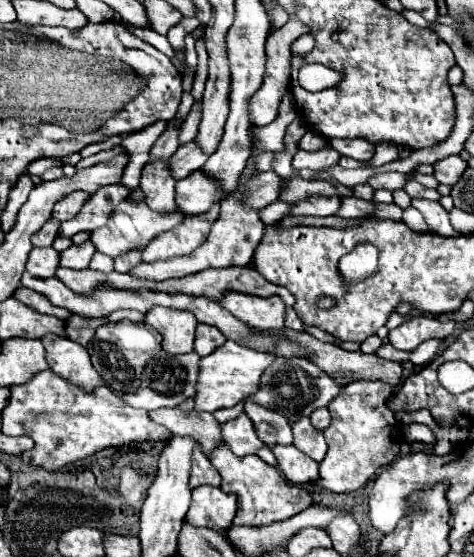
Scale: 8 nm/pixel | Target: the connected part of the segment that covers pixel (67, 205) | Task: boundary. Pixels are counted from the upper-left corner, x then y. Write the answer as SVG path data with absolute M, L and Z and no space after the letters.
M72 191L70 195L62 197L56 205L54 205L54 211L52 211L52 219L58 219L58 221L68 221L68 219L74 219L80 209L84 207L84 203L90 199L90 193L86 191Z

